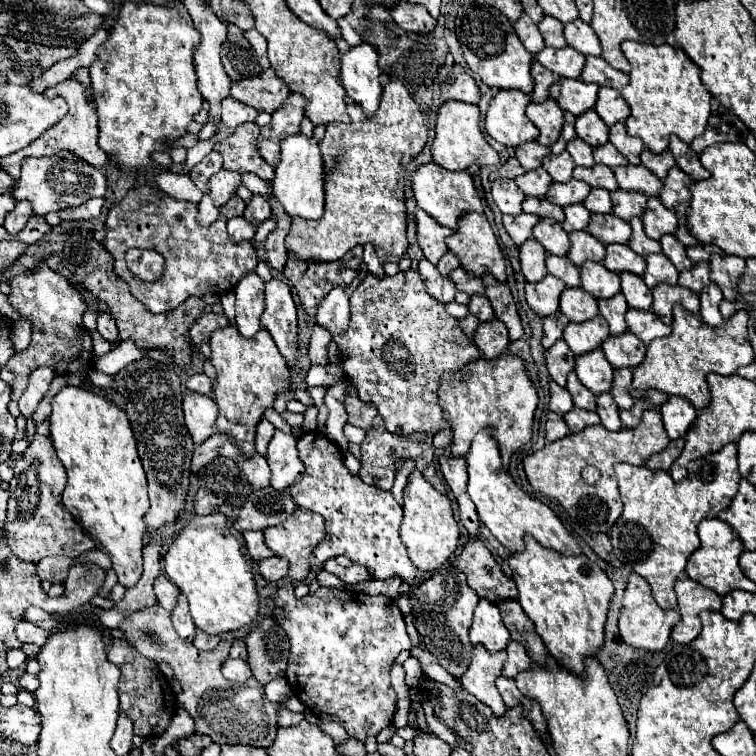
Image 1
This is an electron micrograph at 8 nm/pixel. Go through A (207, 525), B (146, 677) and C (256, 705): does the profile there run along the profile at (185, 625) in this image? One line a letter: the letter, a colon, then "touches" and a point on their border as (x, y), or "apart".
A: touches (188, 608)
B: apart
C: touches (176, 631)

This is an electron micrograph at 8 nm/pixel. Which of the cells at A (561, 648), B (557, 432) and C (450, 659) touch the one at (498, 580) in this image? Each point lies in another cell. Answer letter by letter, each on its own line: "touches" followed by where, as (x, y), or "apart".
A: touches (516, 587)
B: apart
C: touches (466, 579)

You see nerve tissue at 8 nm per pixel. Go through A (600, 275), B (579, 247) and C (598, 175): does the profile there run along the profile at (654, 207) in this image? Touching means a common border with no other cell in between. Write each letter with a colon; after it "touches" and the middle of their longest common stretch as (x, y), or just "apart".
A: apart
B: apart
C: apart

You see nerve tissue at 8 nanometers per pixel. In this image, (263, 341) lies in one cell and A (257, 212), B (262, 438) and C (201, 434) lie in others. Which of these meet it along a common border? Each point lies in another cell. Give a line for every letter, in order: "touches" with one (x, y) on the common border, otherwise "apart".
A: apart
B: touches (254, 433)
C: touches (217, 413)

